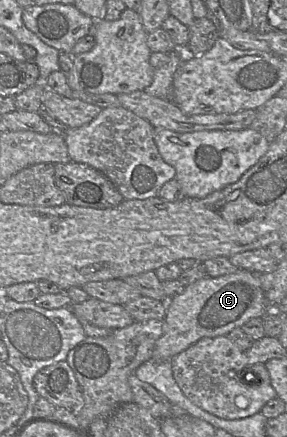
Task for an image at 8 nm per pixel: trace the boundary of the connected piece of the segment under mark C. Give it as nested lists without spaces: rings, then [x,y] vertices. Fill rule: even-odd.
[[[239,269],[220,277],[207,276],[185,287],[184,291],[168,299],[163,319],[163,333],[156,341],[150,360],[171,361],[202,338],[226,336],[249,320],[268,313],[268,303],[260,283],[260,275]]]

